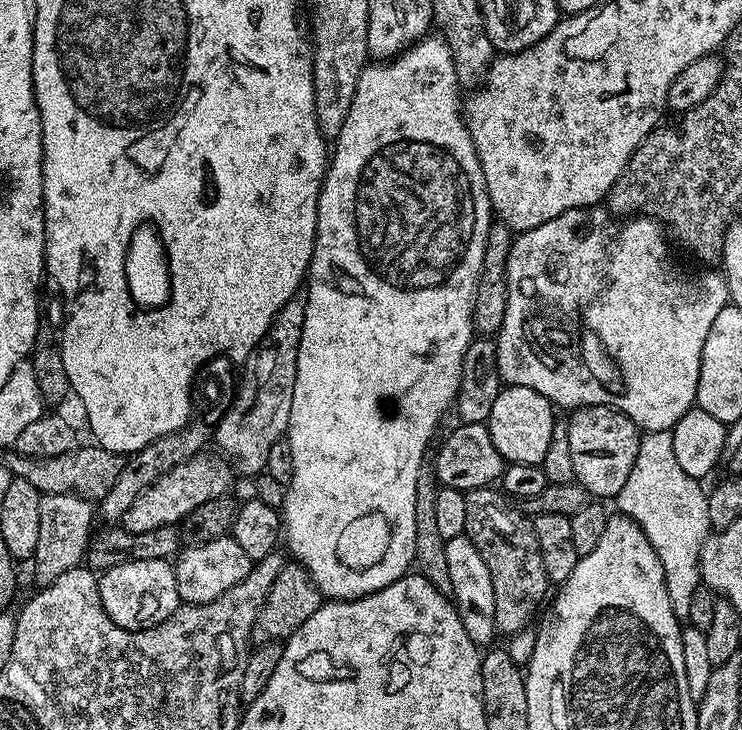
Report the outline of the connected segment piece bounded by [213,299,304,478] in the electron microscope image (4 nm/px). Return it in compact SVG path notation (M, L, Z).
M292 300L282 308L262 344L245 363L246 373L241 373L236 395L215 425L213 441L239 475L242 473L252 478L263 473L274 442L287 435L303 321L304 307L301 301Z

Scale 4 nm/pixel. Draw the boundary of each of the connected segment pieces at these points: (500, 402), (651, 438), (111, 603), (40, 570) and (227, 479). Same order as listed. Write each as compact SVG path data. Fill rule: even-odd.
M513 384L501 387L498 398L494 398L494 406L487 418L488 433L498 450L498 454L508 464L541 465L546 450L549 449L551 432L558 423L554 405L538 390L530 390L526 386Z
M644 432L640 438L638 456L634 458L634 466L626 478L626 486L622 486L622 490L614 497L614 504L620 507L617 509L623 515L632 517L633 522L646 534L650 546L654 548L654 554L658 554L658 562L662 562L662 570L666 574L666 594L670 594L670 606L674 606L674 614L678 618L687 618L689 615L689 607L693 601L694 590L702 585L700 579L700 551L705 542L707 542L710 533L713 531L713 526L710 522L710 510L708 509L708 492L706 488L703 488L704 486L701 481L690 478L686 474L686 470L682 470L682 466L678 466L678 460L674 458L674 442L672 441L671 432Z
M128 559L125 564L115 564L112 568L103 569L99 582L100 597L102 598L102 606L106 610L106 614L110 614L110 618L118 626L122 626L131 632L158 626L163 620L170 618L170 614L174 614L174 610L180 607L182 603L178 594L176 569L167 560Z
M49 492L41 495L40 509L38 510L38 546L34 557L36 576L40 579L39 583L41 585L50 584L54 578L66 574L66 570L77 567L85 559L90 537L94 532L94 527L92 528L92 512L94 516L94 508L89 501L71 492L63 492L62 494Z
M199 454L174 466L168 473L158 477L148 489L142 490L138 498L134 499L134 504L126 510L122 527L133 533L158 530L158 526L167 524L179 525L190 513L198 510L202 502L227 497L230 492L228 487L232 484L232 476L234 477L233 469L223 459L215 460L214 457L206 455Z

